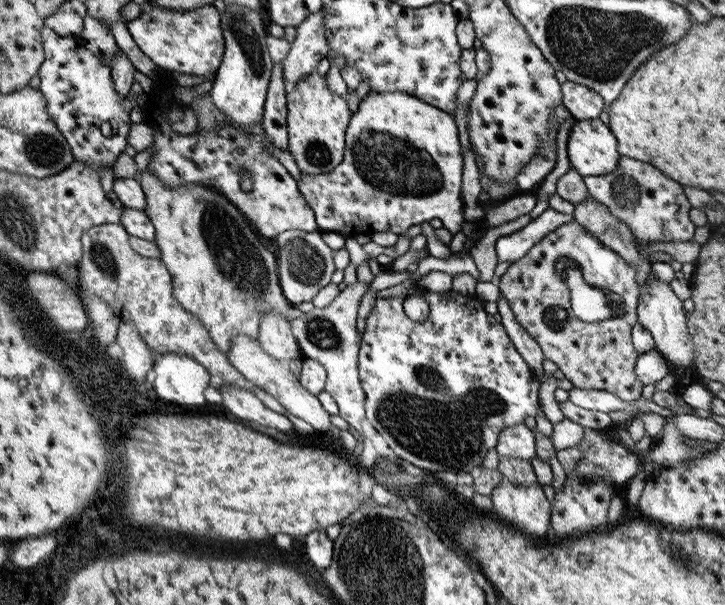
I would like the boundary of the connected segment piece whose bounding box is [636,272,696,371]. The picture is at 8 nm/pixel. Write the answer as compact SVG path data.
M652 272L645 285L639 284L638 296L637 320L650 331L655 349L663 354L671 368L682 368L685 371L695 368L694 343L687 327L687 313L680 298L670 288L670 284L657 279Z

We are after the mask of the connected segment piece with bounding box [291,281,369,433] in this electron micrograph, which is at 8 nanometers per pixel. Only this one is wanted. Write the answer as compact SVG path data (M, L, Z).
M354 283L338 293L338 296L326 305L326 308L316 308L304 313L291 322L291 331L300 347L304 358L323 364L327 372L326 392L338 404L339 415L346 420L356 433L361 431L361 422L365 420L365 394L359 381L358 357L360 332L356 329L358 306L368 286L364 283Z

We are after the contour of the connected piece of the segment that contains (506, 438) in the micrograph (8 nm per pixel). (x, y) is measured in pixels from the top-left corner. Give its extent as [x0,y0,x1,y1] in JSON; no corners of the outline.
[495,424,537,462]

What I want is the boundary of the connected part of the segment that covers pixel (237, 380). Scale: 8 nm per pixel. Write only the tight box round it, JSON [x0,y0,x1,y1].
[76,223,287,414]

